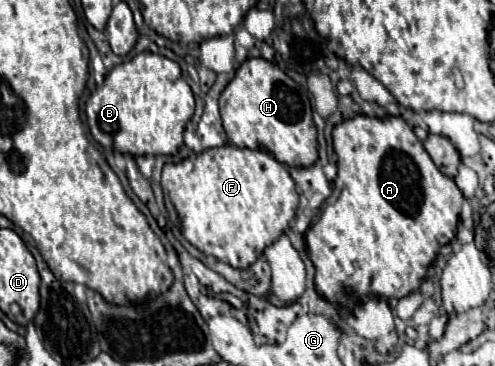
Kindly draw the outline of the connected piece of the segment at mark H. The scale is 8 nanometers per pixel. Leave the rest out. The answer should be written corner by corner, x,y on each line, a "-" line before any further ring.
265,59
245,61
237,69
233,81
221,93
219,107
221,107
221,119
223,119
223,127
227,131
227,137
235,147
265,149
269,155
273,155
277,161
281,161
287,167
311,167
317,161
317,131
315,131
315,125
311,119
309,97
305,95
301,85
297,85
293,79
289,79
277,65
273,65

